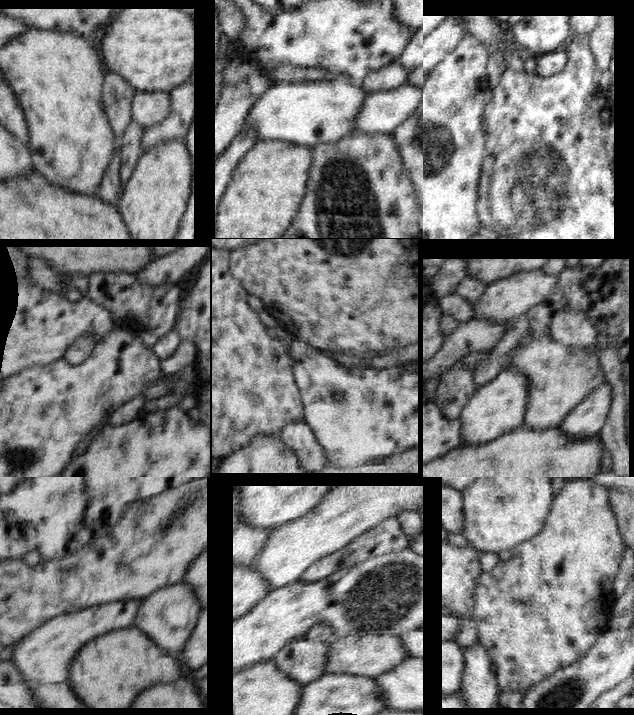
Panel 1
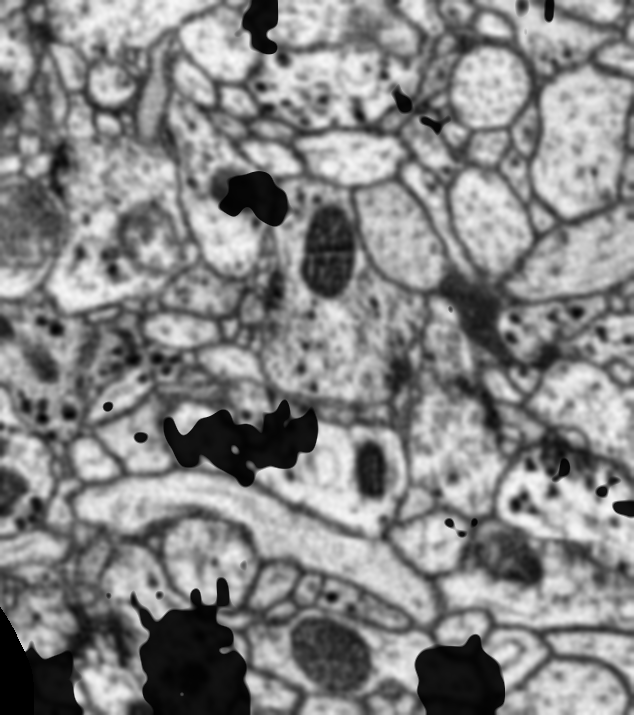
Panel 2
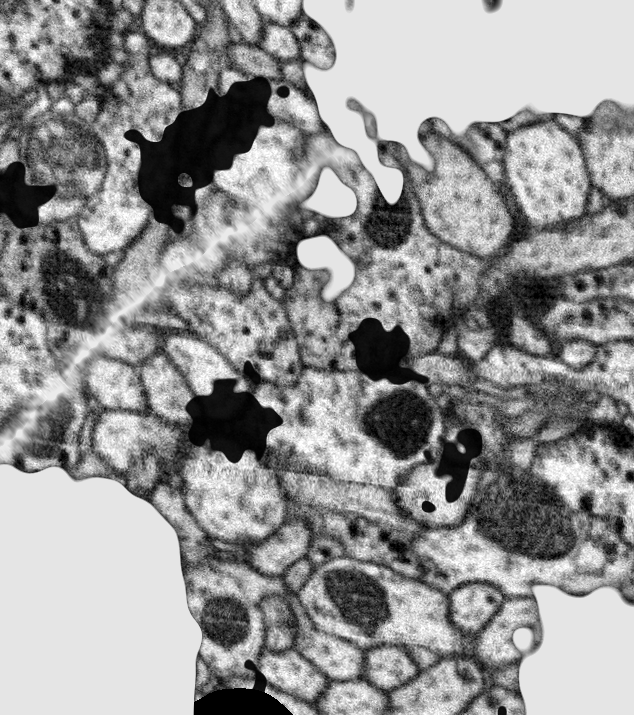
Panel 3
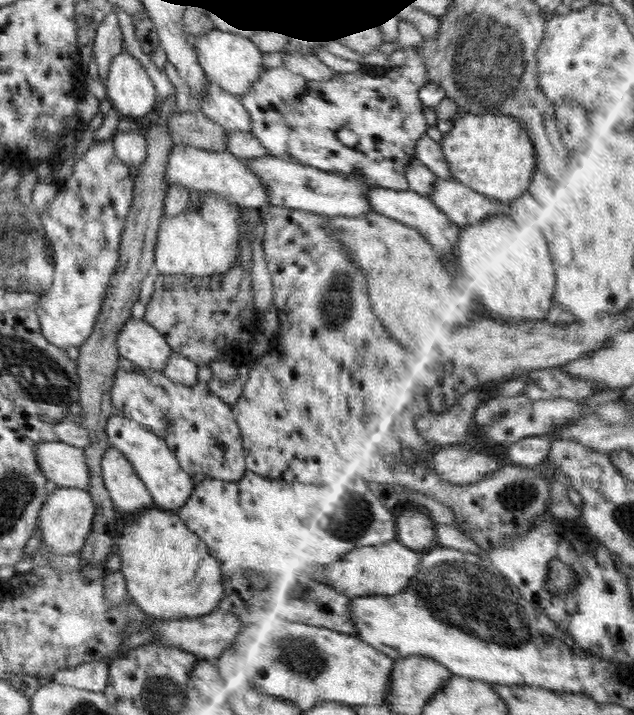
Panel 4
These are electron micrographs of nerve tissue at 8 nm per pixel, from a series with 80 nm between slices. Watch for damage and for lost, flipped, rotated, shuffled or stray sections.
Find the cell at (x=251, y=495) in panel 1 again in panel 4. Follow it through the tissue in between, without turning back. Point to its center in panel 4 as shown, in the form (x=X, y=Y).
(x=377, y=570)

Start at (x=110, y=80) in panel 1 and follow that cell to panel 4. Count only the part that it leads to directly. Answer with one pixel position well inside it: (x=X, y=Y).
(x=487, y=43)

